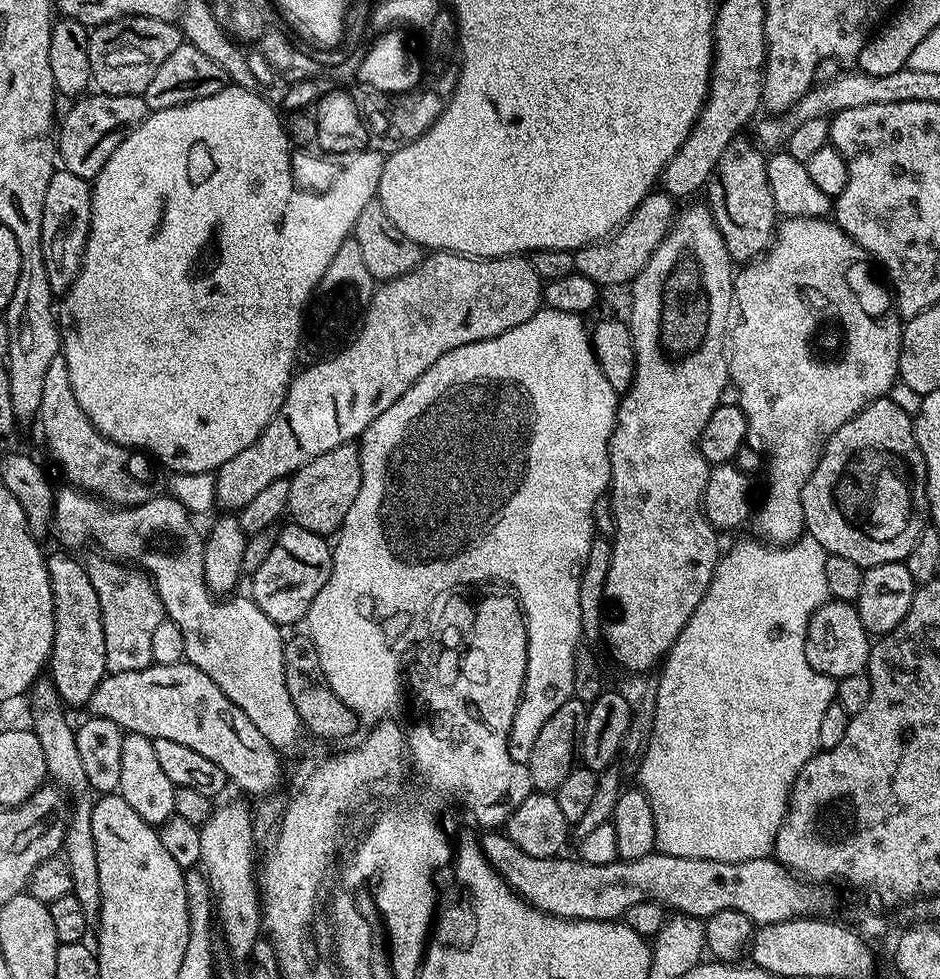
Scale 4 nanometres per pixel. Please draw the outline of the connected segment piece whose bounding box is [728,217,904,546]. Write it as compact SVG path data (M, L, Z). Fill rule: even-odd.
M787 217L779 221L771 248L755 262L745 263L743 267L741 267L744 268L741 272L739 269L739 271L735 273L732 286L735 323L731 325L728 338L728 370L731 383L734 385L734 392L736 388L737 394L740 395L740 397L738 397L739 406L746 414L746 422L748 423L747 447L760 453L766 468L768 464L768 489L764 492L764 501L762 501L761 504L759 501L758 507L754 512L754 524L756 520L757 532L755 532L755 535L759 537L761 541L783 546L785 544L793 544L795 540L799 540L801 536L805 535L802 490L806 486L810 474L814 474L814 470L818 466L820 455L824 453L824 444L840 427L846 422L850 422L850 418L854 418L858 415L867 404L887 397L891 389L897 384L900 374L900 343L902 342L902 334L904 333L904 324L902 323L901 317L898 316L895 319L884 318L883 316L878 318L864 317L864 314L860 312L863 306L859 304L854 296L854 291L850 290L850 286L847 285L847 271L851 264L856 261L863 261L865 256L866 253L864 249L854 243L831 219L820 219L818 217ZM827 315L840 315L840 317L843 317L849 324L847 327L848 342L846 344L846 360L838 365L825 365L825 363L815 364L815 360L811 360L808 354L807 342L809 332L812 332L812 323L822 321L824 316Z

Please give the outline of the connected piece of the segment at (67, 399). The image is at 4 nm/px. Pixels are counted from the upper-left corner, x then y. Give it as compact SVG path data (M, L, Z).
M63 355L54 358L46 369L46 378L42 386L42 406L38 417L38 425L44 431L44 440L48 443L48 452L56 459L58 467L73 488L81 488L91 492L93 496L108 501L109 504L127 506L140 504L144 500L153 500L161 495L162 488L156 484L143 484L132 473L128 465L129 449L114 443L103 436L90 422L90 418L78 404L74 390L70 384L70 370L66 368Z

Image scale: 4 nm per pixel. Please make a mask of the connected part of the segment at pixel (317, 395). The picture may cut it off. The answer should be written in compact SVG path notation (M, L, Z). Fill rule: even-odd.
M433 251L421 259L420 265L414 271L402 274L393 280L383 281L372 295L372 300L364 315L364 324L355 340L340 352L327 358L317 359L315 361L317 364L310 365L305 372L297 371L293 375L292 383L288 386L288 393L284 396L278 414L274 414L274 418L266 426L266 430L262 430L260 437L250 446L246 446L246 450L242 450L242 454L234 454L234 458L230 458L230 462L226 462L216 469L214 475L216 477L217 505L221 509L224 507L224 510L239 510L250 506L250 502L257 494L264 487L270 486L270 482L291 477L292 473L297 472L302 466L306 466L306 462L314 462L314 458L326 454L326 450L334 450L339 444L353 443L357 438L363 436L365 430L370 426L370 422L374 422L374 418L378 418L378 414L382 414L382 410L390 410L390 406L394 406L394 402L398 402L398 398L402 398L402 394L406 394L406 390L410 390L410 386L414 386L414 382L418 382L418 378L422 378L422 374L426 374L426 370L430 370L430 366L434 366L434 362L438 362L438 358L442 358L442 354L450 354L450 350L458 350L470 342L489 340L498 334L506 334L506 330L514 330L514 326L522 326L522 322L526 322L526 318L534 318L534 314L540 311L543 299L544 284L538 270L534 270L531 259L524 254L482 260L475 256L460 256L456 252Z

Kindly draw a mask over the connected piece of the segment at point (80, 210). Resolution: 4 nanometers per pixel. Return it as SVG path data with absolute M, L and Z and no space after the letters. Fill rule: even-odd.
M63 170L53 171L50 186L46 186L46 202L42 202L42 254L46 258L46 278L50 278L53 293L63 294L80 273L80 263L86 250L92 217L92 186L89 181Z

